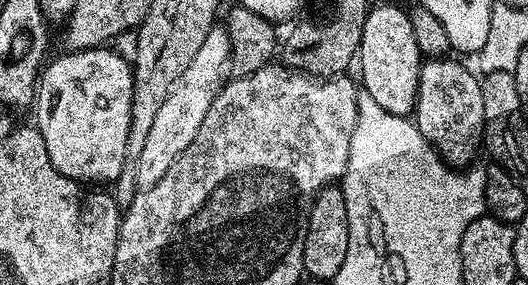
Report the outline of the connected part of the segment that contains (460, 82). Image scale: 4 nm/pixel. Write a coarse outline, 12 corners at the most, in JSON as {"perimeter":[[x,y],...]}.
{"perimeter":[[424,59],[413,122],[463,170],[484,147],[480,77]]}

